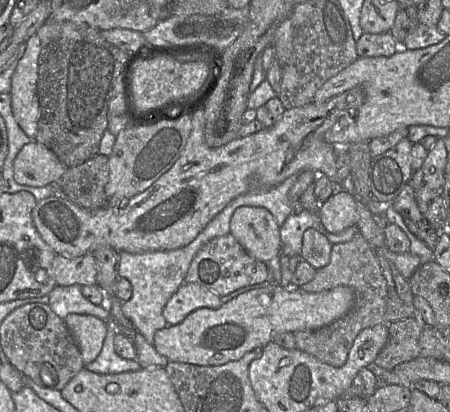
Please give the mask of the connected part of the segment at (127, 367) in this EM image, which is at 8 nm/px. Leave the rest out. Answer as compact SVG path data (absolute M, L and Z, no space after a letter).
M108 324L102 350L94 361L85 364L86 369L98 374L117 374L142 368L136 360L124 359L116 353L114 339L117 333L117 329Z

